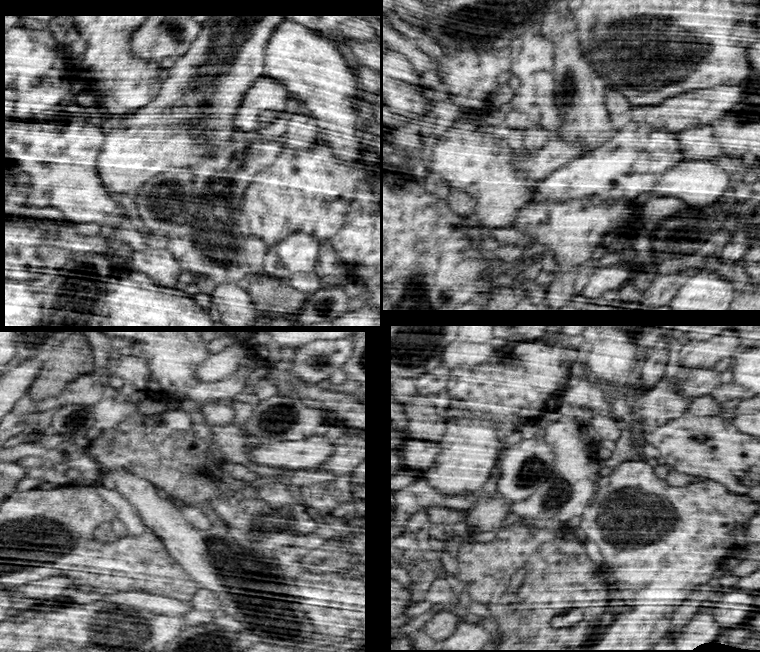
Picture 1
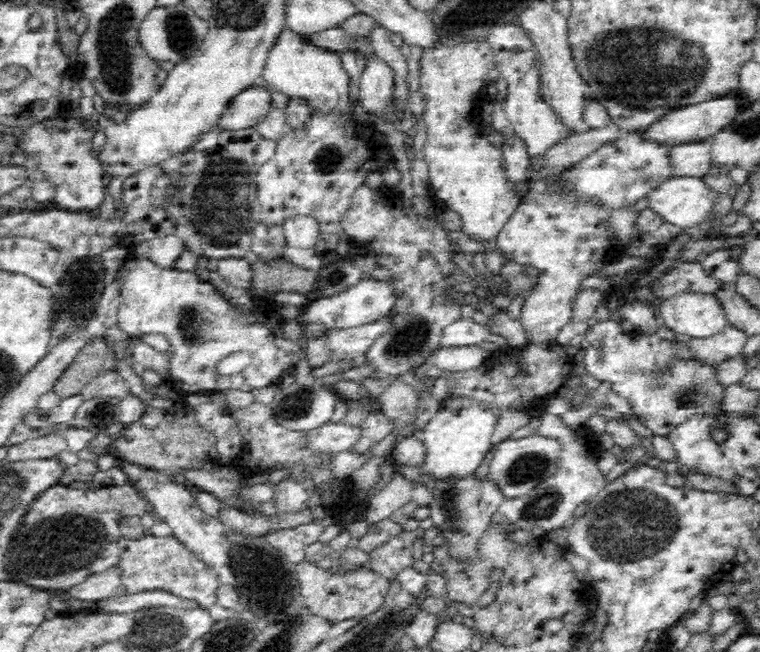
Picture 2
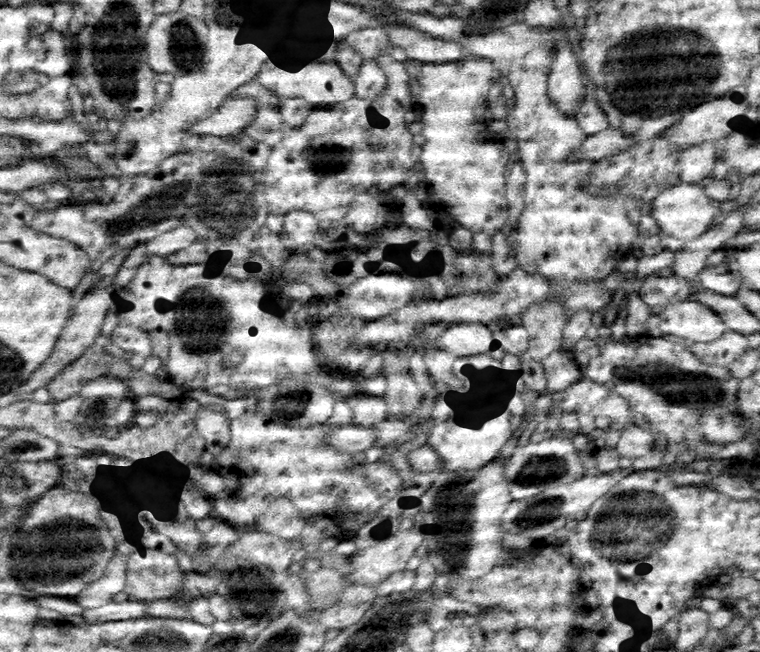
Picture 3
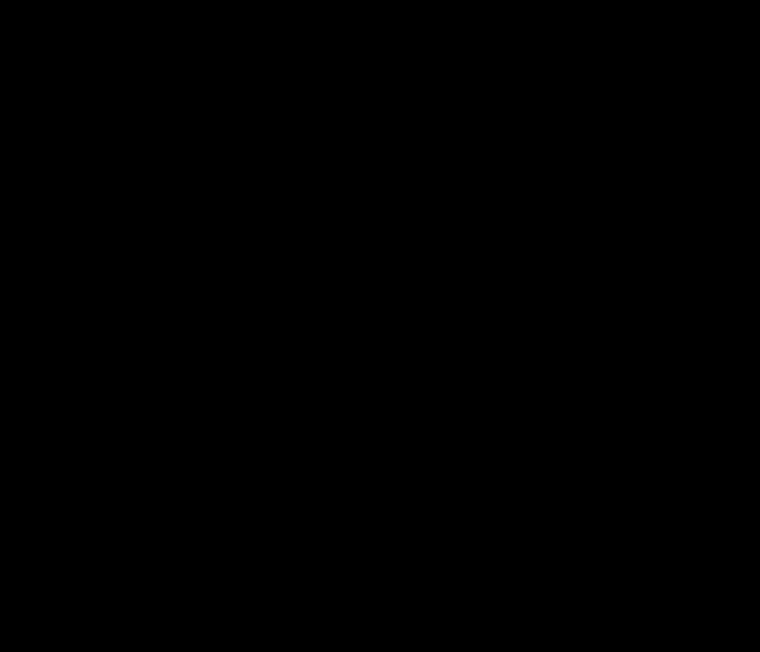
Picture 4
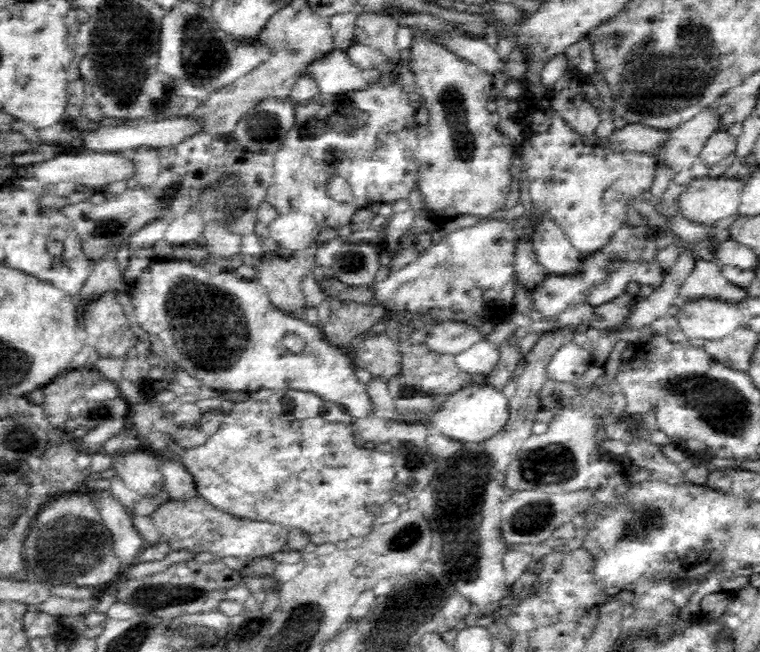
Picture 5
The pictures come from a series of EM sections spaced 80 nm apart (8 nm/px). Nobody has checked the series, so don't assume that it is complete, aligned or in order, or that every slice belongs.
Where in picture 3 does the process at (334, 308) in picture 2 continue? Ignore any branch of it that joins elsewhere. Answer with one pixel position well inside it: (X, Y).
(377, 295)

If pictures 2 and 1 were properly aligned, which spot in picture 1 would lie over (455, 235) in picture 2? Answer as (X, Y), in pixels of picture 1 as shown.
(462, 222)

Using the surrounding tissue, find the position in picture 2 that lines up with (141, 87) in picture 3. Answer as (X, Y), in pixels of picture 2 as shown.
(141, 81)

